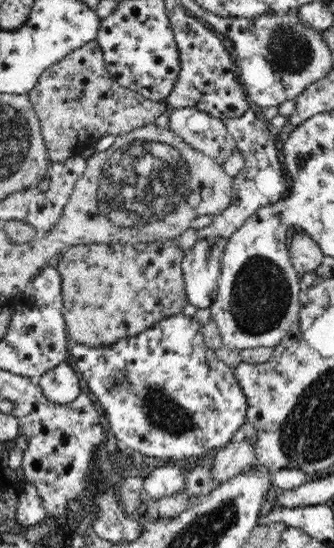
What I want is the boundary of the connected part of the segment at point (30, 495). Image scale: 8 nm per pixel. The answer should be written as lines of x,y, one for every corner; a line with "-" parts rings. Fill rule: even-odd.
26,482
17,500
16,522
21,529
39,526
48,518
47,509
34,483

